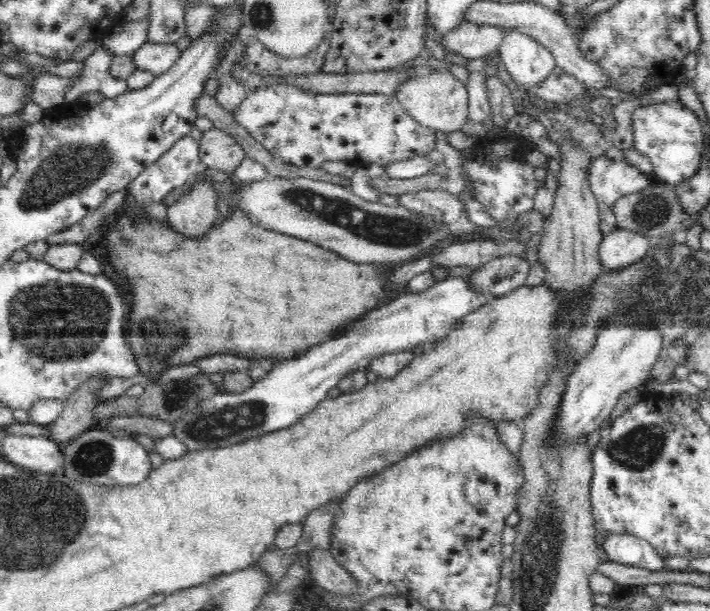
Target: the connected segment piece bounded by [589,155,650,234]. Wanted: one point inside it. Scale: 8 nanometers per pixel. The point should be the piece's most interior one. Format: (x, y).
(610, 180)

